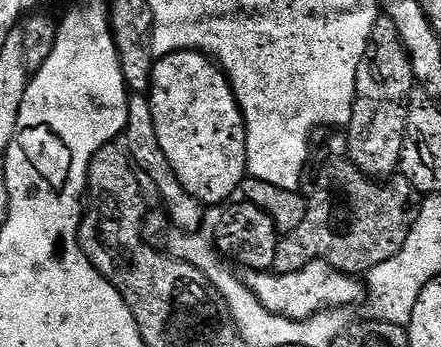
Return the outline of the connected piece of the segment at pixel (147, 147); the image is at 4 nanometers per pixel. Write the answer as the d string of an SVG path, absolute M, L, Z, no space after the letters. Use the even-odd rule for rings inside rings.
M135 94L131 100L130 117L124 132L124 139L127 139L125 142L128 144L128 150L139 172L147 180L150 178L154 182L155 189L162 194L163 201L170 206L170 215L174 218L175 225L183 227L186 231L196 230L202 223L204 204L178 180L178 175L175 173L173 165L164 153L164 149L160 149L160 141L156 137L156 129L154 128L150 100L145 94Z

